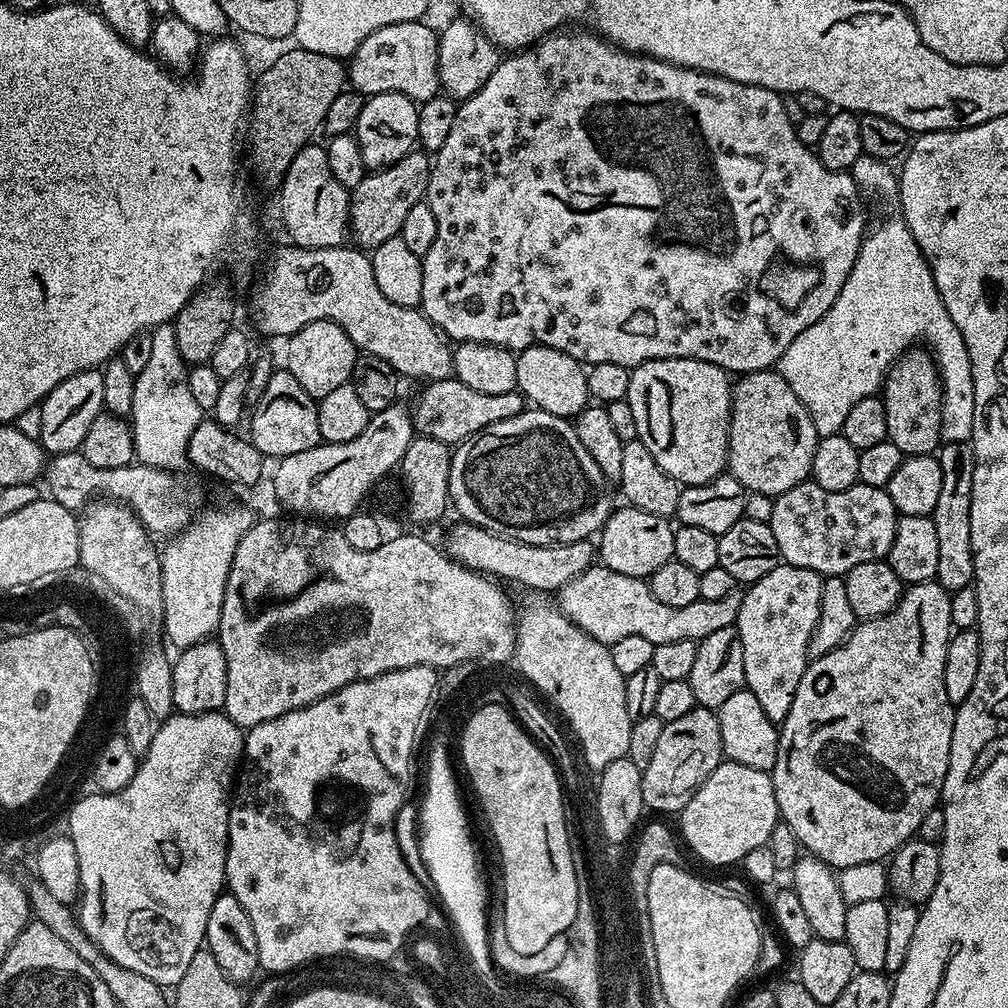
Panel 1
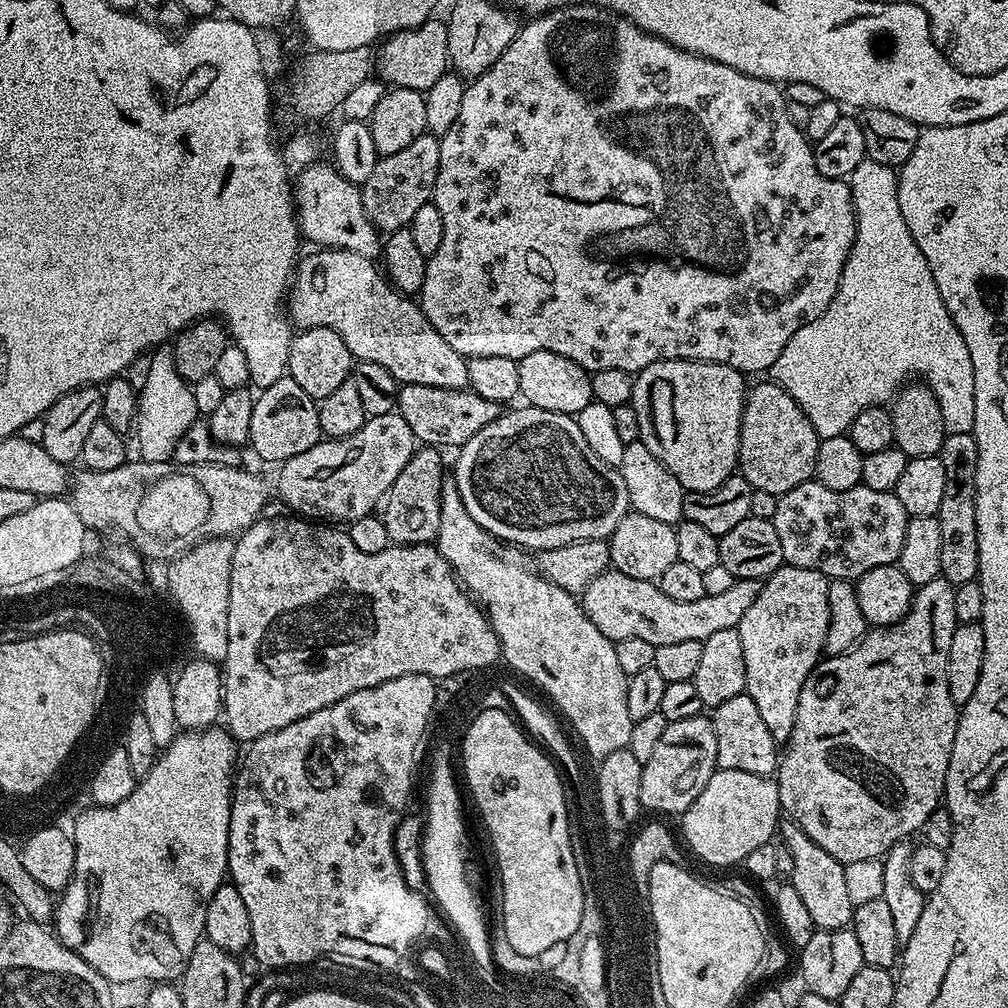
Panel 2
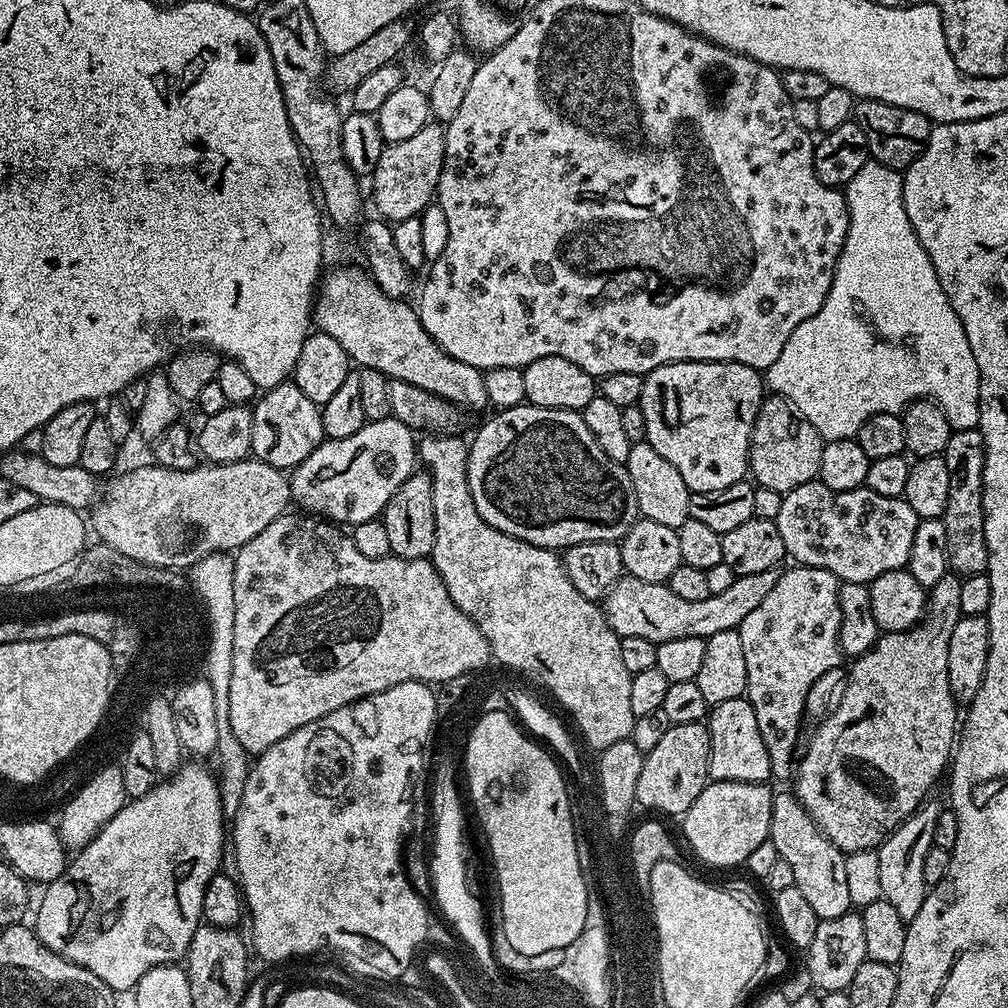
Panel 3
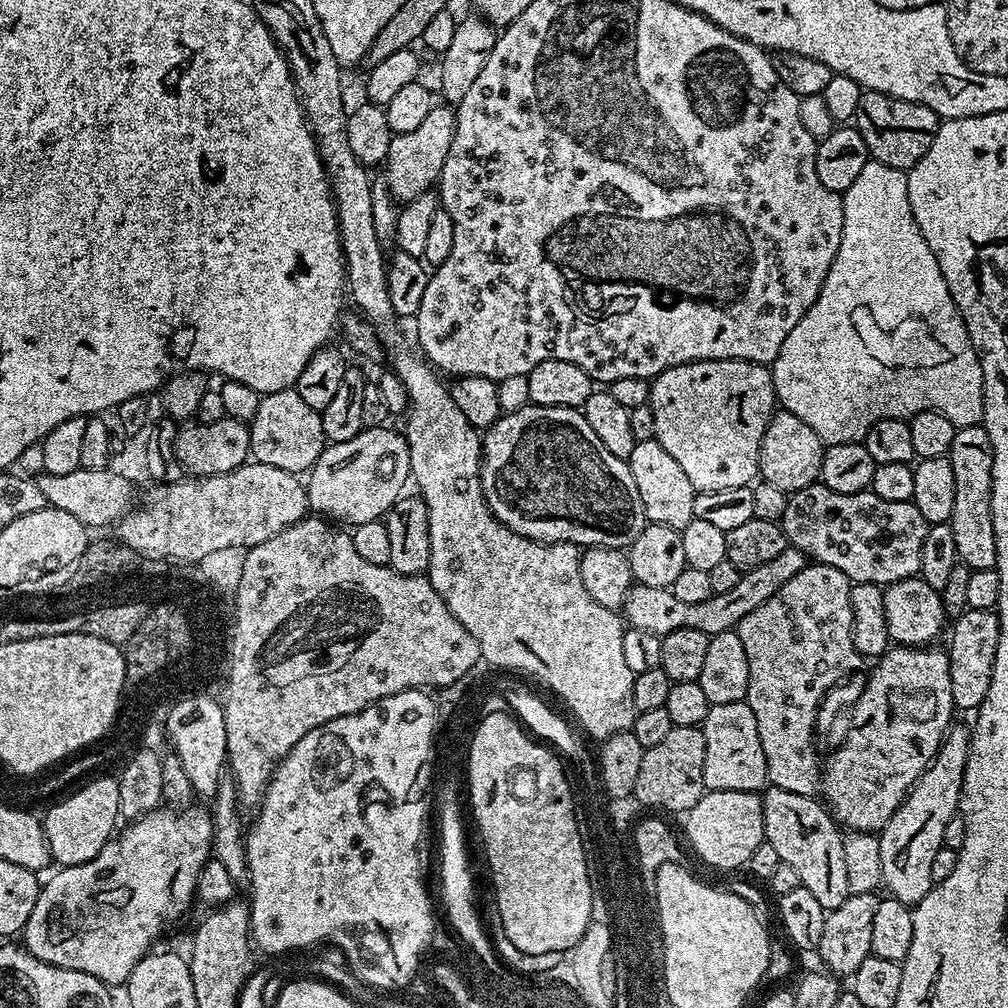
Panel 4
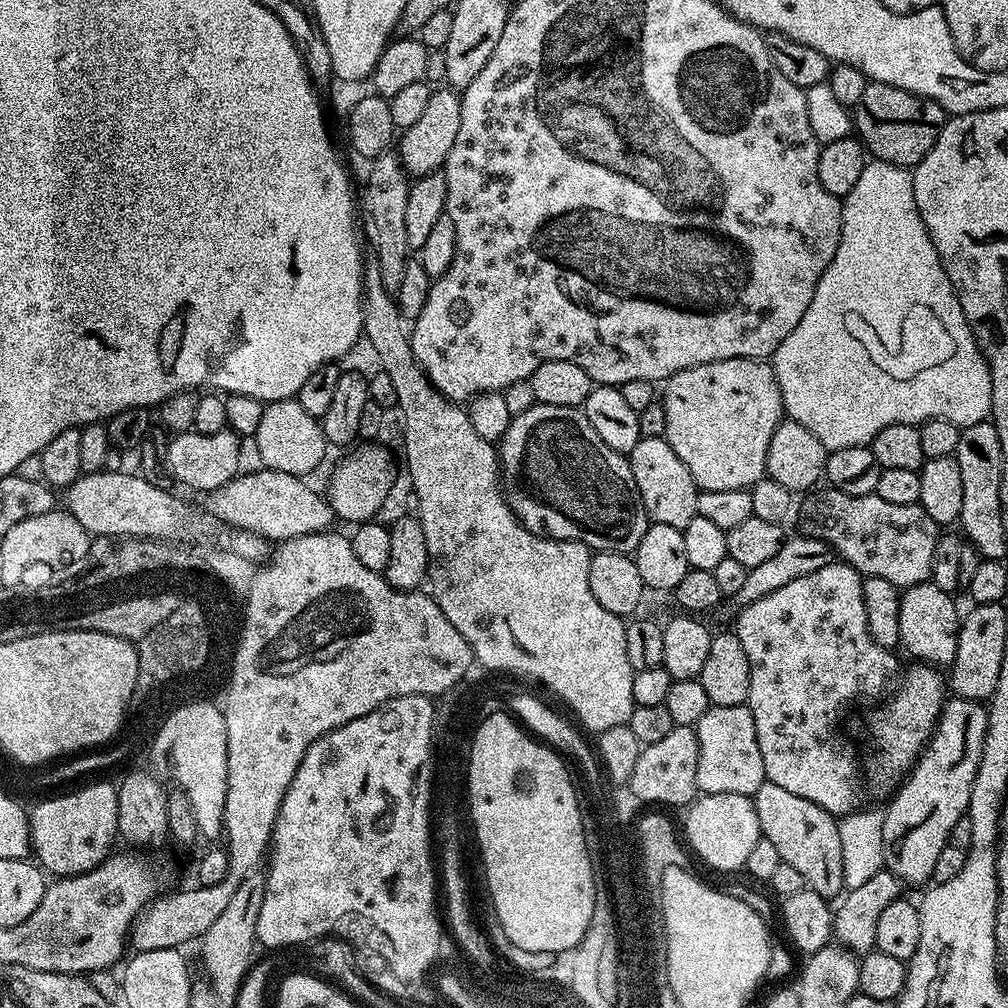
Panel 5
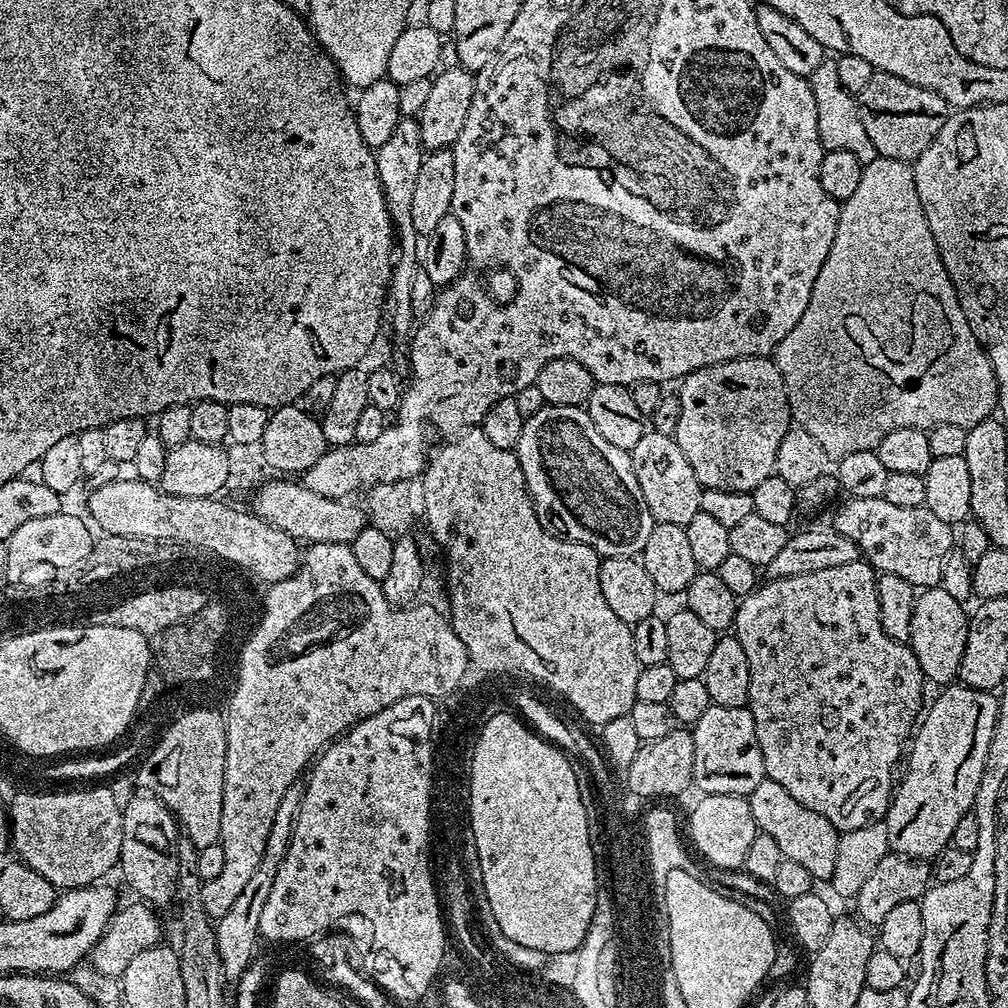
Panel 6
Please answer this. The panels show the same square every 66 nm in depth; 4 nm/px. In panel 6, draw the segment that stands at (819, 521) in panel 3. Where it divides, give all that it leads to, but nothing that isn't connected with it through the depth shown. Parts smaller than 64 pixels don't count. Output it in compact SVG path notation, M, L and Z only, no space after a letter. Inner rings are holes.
M848 498L833 514L831 527L850 538L861 557L877 573L898 574L917 590L937 587L942 578L942 562L954 546L953 525L942 522L926 507L894 506L886 498Z

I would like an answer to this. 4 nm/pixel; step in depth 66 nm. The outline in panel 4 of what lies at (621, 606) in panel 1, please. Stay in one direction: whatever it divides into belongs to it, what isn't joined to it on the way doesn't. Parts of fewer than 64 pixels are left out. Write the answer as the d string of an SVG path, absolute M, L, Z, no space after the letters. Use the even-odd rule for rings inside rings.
M789 547L778 554L771 562L763 566L754 566L754 570L743 573L738 586L733 586L727 594L712 594L706 602L682 602L674 598L671 588L658 586L642 586L633 583L628 596L624 599L622 616L631 627L638 630L650 630L650 634L658 634L663 638L674 630L689 628L702 630L708 637L717 636L720 632L730 632L739 629L742 618L750 614L750 610L758 610L766 598L774 598L794 574L798 574L806 567L806 557L797 548Z

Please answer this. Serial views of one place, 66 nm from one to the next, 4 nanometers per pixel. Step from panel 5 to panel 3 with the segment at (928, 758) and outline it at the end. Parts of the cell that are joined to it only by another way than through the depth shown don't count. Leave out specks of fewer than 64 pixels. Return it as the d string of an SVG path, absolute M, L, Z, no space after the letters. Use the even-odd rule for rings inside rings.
M925 802L910 818L906 818L884 840L878 849L878 867L882 882L882 898L898 910L898 918L906 922L922 910L922 902L928 897L929 885L924 883L926 854L934 847L934 822L938 822L941 805Z

